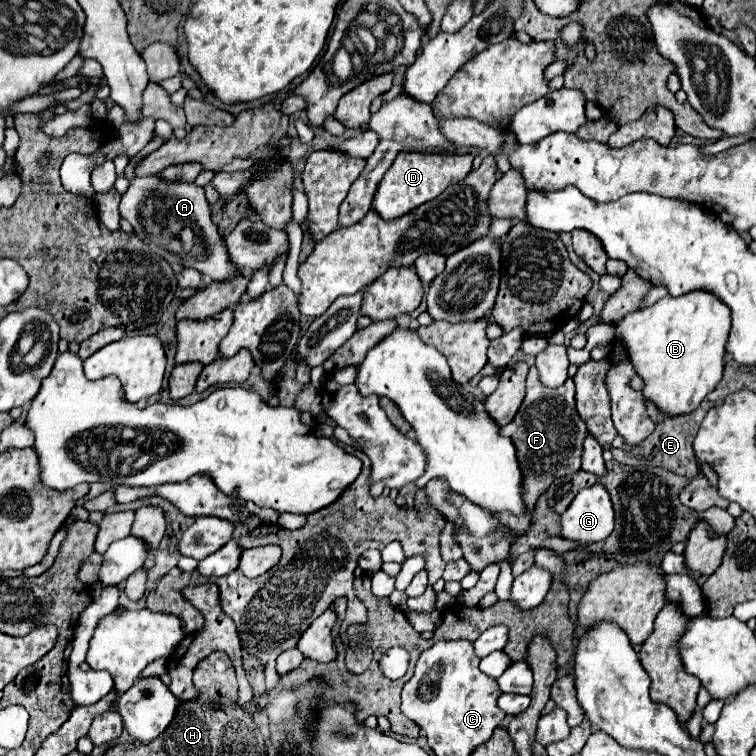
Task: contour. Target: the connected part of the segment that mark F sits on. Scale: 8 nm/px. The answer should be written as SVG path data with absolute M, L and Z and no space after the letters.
M530 368L526 380L526 398L516 412L514 420L500 428L502 436L508 436L516 444L520 468L524 472L524 506L528 508L526 516L512 516L492 512L500 524L508 528L508 532L516 532L516 536L524 536L532 526L532 512L536 508L542 492L560 476L568 476L578 472L582 448L578 446L578 412L574 402L574 382L568 378L560 388L546 388L538 380L536 368Z

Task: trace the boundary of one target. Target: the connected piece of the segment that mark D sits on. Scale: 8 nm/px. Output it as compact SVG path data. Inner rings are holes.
M402 152L396 156L390 170L384 174L382 182L378 184L378 190L372 200L374 212L380 214L384 220L400 218L402 214L412 212L420 204L434 200L440 196L448 186L464 180L472 168L474 156L470 154L420 154L420 152Z

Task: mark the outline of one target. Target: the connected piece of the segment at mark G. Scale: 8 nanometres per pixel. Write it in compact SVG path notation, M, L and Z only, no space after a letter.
M594 484L576 494L570 508L560 518L560 536L580 546L600 542L614 530L614 510L608 490Z

